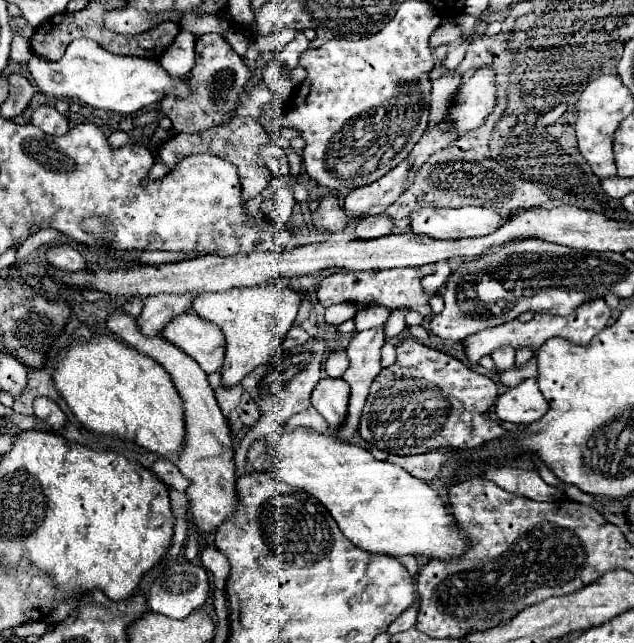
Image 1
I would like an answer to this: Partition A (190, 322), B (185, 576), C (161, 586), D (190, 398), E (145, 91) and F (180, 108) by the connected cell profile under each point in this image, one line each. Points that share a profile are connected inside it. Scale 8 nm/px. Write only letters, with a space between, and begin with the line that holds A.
A
B C
D
E
F

